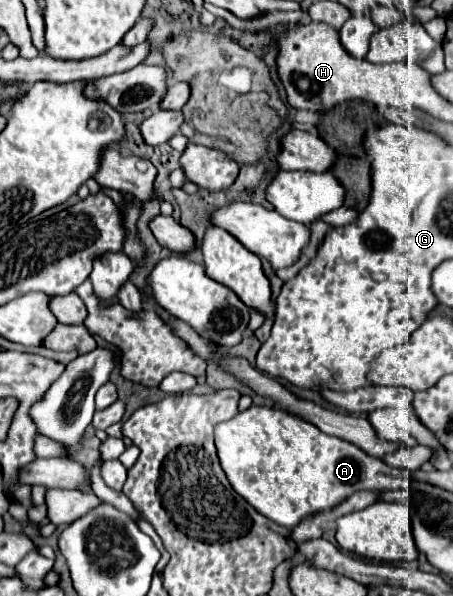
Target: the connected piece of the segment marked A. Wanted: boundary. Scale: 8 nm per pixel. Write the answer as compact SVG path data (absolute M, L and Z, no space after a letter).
M251 405L249 409L237 413L233 419L219 423L215 427L215 447L231 487L261 515L283 527L295 527L303 517L325 511L355 491L409 490L412 484L409 470L389 467L381 459L373 459L361 451L357 445L335 435L327 435L313 423L279 407Z

